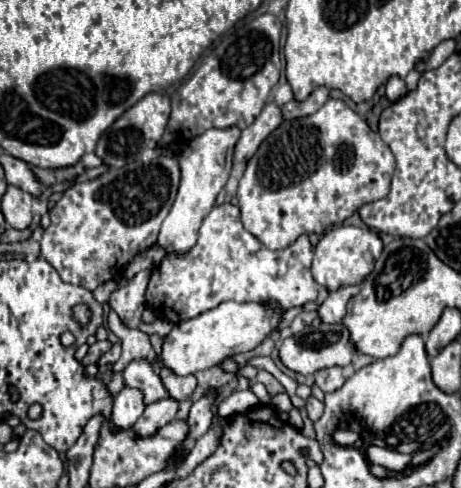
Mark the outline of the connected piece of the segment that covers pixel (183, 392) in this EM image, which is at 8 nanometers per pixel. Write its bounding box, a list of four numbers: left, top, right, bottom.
[160,367,196,401]

